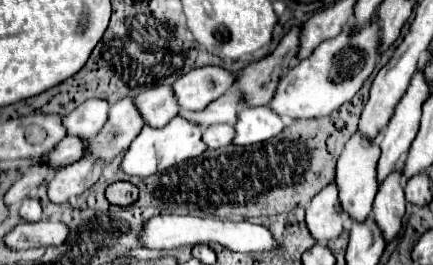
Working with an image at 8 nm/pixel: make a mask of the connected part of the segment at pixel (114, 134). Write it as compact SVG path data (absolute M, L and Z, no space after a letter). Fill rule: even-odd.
M123 98L117 104L113 104L109 108L109 118L105 122L105 126L99 130L99 134L95 138L89 140L83 158L79 158L77 162L73 162L73 164L57 170L55 176L49 180L47 194L49 194L51 202L55 202L55 204L67 202L71 196L79 196L87 188L91 188L101 178L103 168L113 158L117 158L121 152L125 152L129 148L129 144L133 142L133 138L139 134L139 128L143 128L143 118L139 116L139 112L135 112L135 104L133 104L131 98Z

